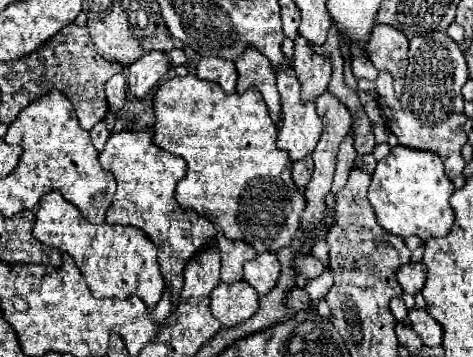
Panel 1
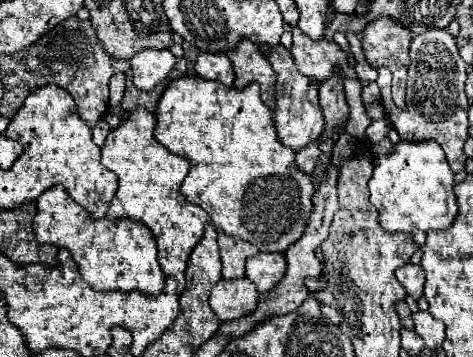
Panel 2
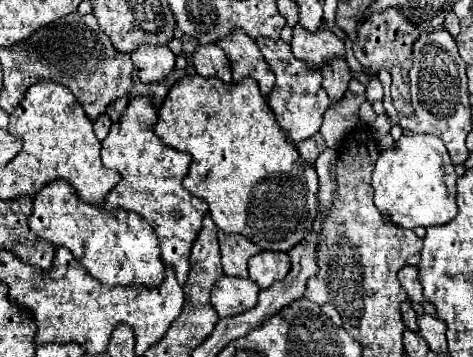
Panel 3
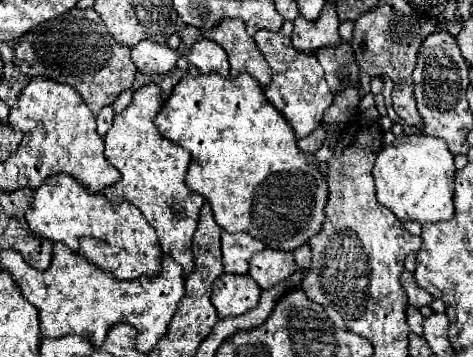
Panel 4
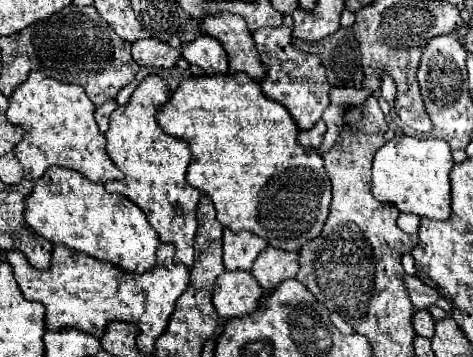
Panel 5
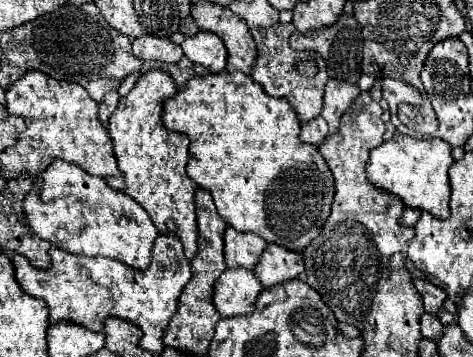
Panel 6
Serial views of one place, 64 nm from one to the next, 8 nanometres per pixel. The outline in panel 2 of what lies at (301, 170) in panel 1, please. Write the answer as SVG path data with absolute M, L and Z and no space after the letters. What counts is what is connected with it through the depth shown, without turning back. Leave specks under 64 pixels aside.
M316 140L296 154L296 164L304 174L312 174L318 156L320 156L320 146L318 146L318 140Z

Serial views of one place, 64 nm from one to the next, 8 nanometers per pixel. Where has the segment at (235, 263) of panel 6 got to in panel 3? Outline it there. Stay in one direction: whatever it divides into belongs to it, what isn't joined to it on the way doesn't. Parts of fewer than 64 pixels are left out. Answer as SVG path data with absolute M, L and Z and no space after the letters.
M222 230L218 232L218 240L220 240L224 274L248 278L248 258L258 254L260 246L240 234L224 234Z

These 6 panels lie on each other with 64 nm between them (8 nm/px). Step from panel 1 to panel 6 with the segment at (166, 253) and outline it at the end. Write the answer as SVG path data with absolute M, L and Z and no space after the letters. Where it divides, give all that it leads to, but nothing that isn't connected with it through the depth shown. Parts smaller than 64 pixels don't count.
M150 70L136 82L132 92L124 100L120 100L108 124L108 134L114 144L112 152L118 160L120 176L106 178L106 182L110 184L110 188L120 190L130 198L134 198L148 212L152 224L160 230L160 234L168 234L166 222L172 220L176 226L176 236L184 246L184 256L186 260L192 260L192 256L196 254L196 238L198 238L194 210L196 208L194 194L198 186L186 174L190 140L184 134L166 130L164 124L160 122L162 104L174 94L176 94L174 80L166 72Z

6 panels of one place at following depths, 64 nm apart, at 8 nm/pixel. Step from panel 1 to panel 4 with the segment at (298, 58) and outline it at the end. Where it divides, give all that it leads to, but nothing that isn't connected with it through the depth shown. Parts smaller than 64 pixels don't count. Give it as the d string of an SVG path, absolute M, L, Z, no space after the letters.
M326 4L316 24L304 20L302 16L294 20L292 46L298 52L316 54L316 50L334 46L334 44L342 44L342 38L338 34L338 14L334 6Z

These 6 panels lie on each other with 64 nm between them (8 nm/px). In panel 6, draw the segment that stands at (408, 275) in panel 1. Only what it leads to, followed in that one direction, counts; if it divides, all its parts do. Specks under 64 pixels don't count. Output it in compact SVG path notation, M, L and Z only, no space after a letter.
M412 278L412 284L422 296L424 310L430 314L436 314L442 308L442 302L446 300L446 292L442 292L442 288L438 288L438 286L422 280L422 278Z

